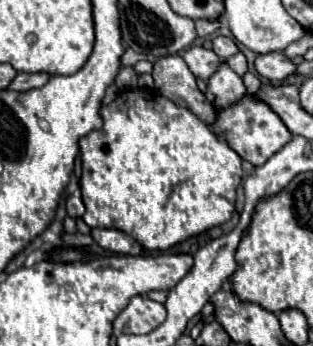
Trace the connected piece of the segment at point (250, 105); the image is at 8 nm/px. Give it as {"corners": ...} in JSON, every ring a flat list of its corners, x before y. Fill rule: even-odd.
{"corners":[[244,94,238,102,218,110,216,122,212,124,212,132,222,138,232,150,236,150,242,160,248,160,254,166,266,164,268,158,278,152,286,142,290,142,292,136,280,116,266,102,256,100,252,94]]}

